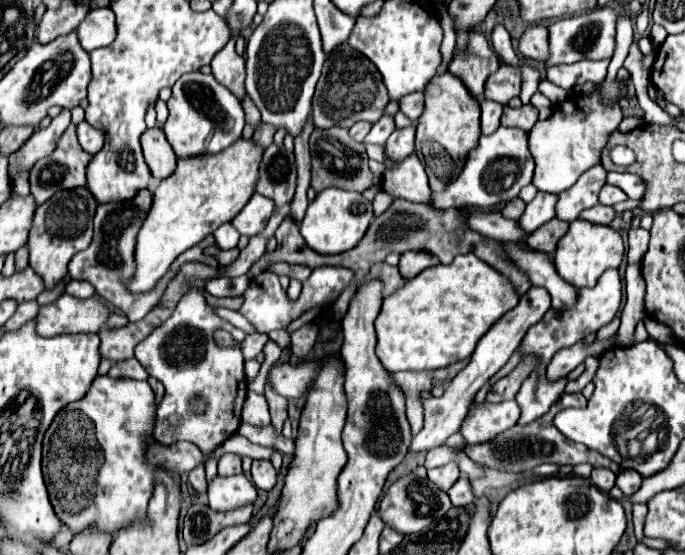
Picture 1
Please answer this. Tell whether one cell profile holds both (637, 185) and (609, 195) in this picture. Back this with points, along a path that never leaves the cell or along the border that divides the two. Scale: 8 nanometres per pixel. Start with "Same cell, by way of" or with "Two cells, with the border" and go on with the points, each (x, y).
Two cells, with the border (606, 184), (615, 185), (616, 187), (619, 187), (628, 196), (628, 199)

